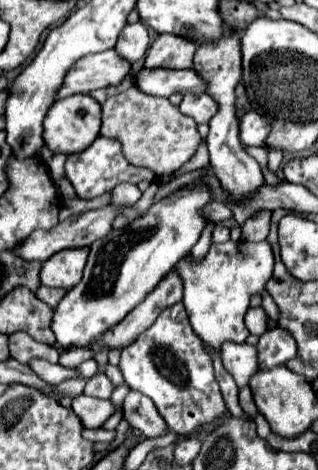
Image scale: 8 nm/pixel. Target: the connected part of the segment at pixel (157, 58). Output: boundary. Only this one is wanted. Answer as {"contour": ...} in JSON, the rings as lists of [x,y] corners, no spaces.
{"contour":[[[169,33],[159,35],[145,57],[145,67],[171,67],[171,69],[191,67],[195,49],[197,45],[185,37]]]}

